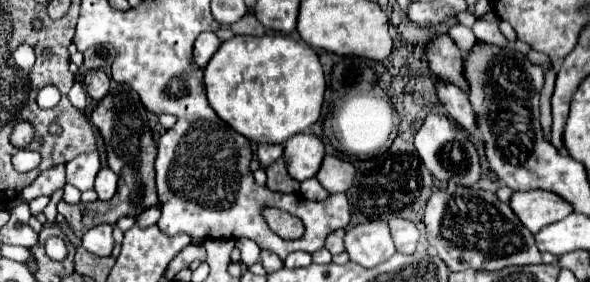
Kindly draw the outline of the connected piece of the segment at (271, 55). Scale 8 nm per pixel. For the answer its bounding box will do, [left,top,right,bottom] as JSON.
[204,34,326,144]

